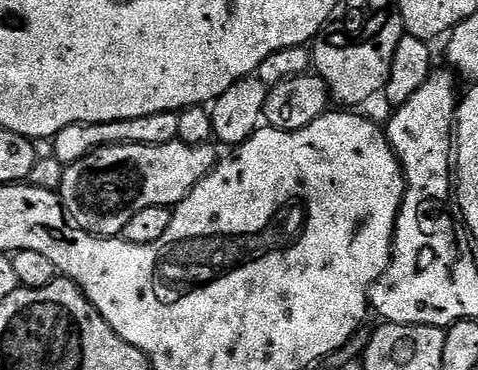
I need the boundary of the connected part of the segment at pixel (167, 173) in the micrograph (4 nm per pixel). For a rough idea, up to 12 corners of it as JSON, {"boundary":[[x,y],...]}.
{"boundary":[[213,144],[101,146],[60,171],[65,216],[98,238],[175,208]]}

